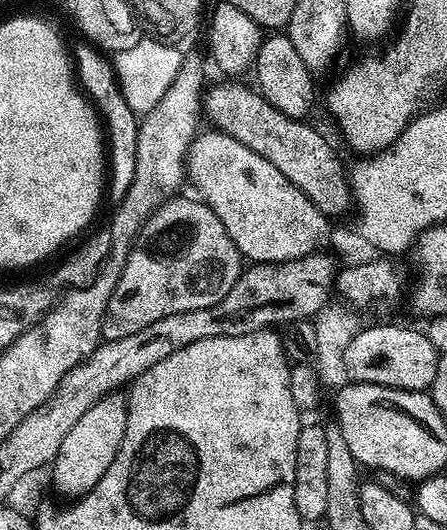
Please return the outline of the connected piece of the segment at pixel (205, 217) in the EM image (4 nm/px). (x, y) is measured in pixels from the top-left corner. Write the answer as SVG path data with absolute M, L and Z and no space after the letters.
M180 198L169 199L152 215L145 230L156 232L153 235L145 234L133 247L126 269L122 269L122 277L110 297L110 305L106 305L100 330L104 339L130 337L132 333L146 329L146 325L162 321L162 317L170 317L170 313L186 313L220 303L222 297L226 297L226 293L230 293L230 289L238 281L242 270L242 256L226 233L226 225L222 225L219 217L199 198Z

